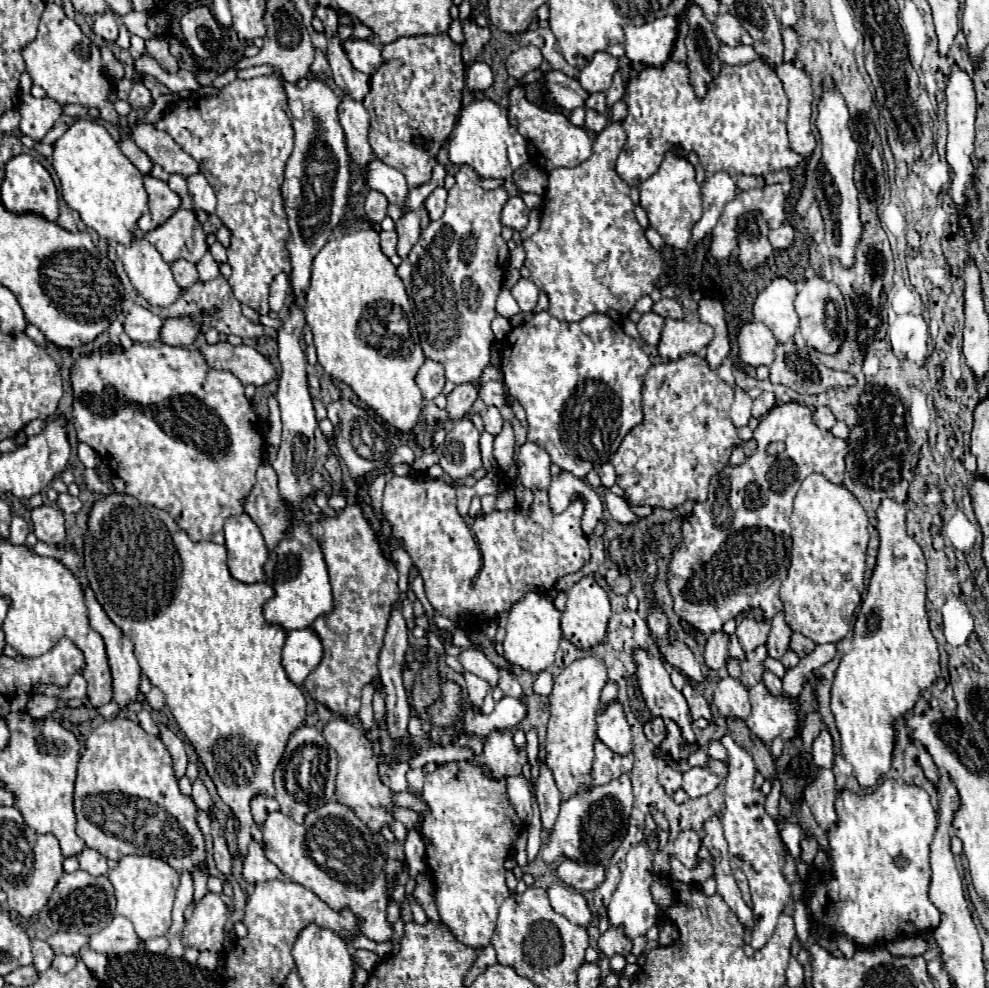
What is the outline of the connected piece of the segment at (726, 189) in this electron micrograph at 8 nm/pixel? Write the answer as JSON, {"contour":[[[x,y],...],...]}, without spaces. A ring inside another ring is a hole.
{"contour":[[[716,172],[704,182],[704,186],[702,186],[704,214],[692,228],[694,242],[702,242],[702,238],[712,232],[712,228],[716,226],[716,222],[720,218],[724,204],[728,200],[736,198],[736,190],[738,190],[736,182],[732,176],[728,176],[728,172]]]}

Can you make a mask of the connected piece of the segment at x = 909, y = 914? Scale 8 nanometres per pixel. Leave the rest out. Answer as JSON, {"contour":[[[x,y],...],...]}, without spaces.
{"contour":[[[884,780],[880,784],[880,788],[876,792],[872,792],[872,794],[868,794],[868,796],[856,796],[850,790],[842,790],[838,794],[838,800],[836,800],[836,814],[838,814],[838,824],[836,824],[834,830],[828,832],[832,870],[828,874],[822,874],[822,878],[818,878],[818,882],[808,884],[808,908],[810,908],[812,922],[826,926],[826,930],[832,932],[832,934],[844,932],[860,948],[868,948],[872,942],[876,944],[876,942],[892,942],[892,940],[898,940],[898,938],[904,938],[904,936],[920,936],[928,928],[930,930],[938,928],[938,924],[940,924],[940,912],[938,912],[938,908],[928,898],[928,886],[930,886],[930,864],[928,864],[928,856],[930,856],[930,842],[932,842],[936,826],[938,826],[938,818],[936,818],[936,810],[930,804],[928,792],[922,790],[922,788],[918,788],[918,786],[914,786],[914,784],[900,784],[896,780]]]}

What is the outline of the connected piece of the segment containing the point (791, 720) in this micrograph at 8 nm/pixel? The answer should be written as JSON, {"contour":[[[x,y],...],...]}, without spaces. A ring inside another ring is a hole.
{"contour":[[[760,682],[750,688],[750,702],[752,714],[746,724],[764,744],[770,744],[774,738],[790,742],[798,736],[800,712],[790,698],[772,696],[764,682]]]}

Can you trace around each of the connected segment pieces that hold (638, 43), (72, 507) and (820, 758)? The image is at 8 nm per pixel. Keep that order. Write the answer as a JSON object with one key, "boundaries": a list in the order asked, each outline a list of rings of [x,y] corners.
{"boundaries":[[[[674,16],[658,18],[644,26],[626,26],[626,56],[646,66],[662,66],[674,48],[678,22]]],[[[60,494],[58,500],[56,500],[56,506],[58,506],[64,514],[76,514],[76,512],[80,512],[82,502],[80,502],[80,498],[74,498],[74,496],[70,496],[70,494]]],[[[828,730],[820,732],[820,736],[812,744],[812,756],[814,764],[820,768],[832,768],[834,766],[834,744]]]]}

